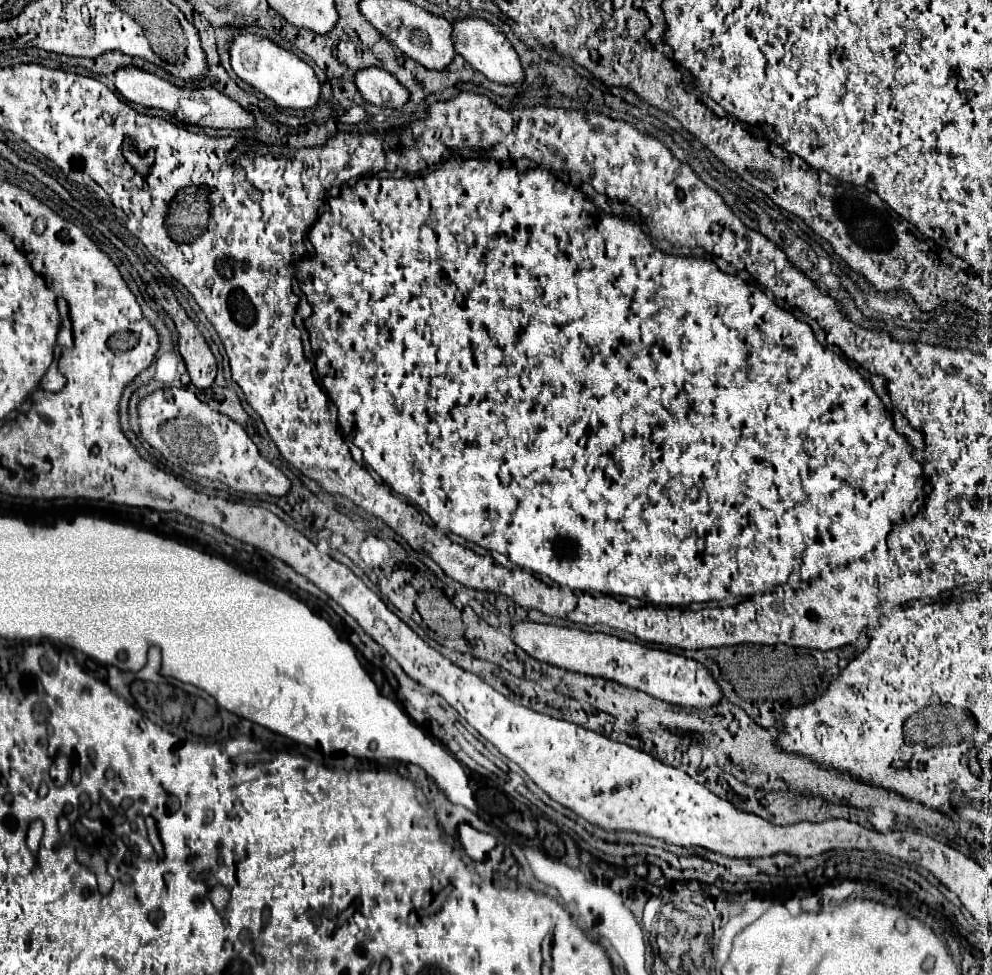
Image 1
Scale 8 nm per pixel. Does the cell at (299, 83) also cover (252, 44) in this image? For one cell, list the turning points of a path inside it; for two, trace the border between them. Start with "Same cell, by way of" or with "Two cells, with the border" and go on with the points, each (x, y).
Same cell, by way of (276, 65)

